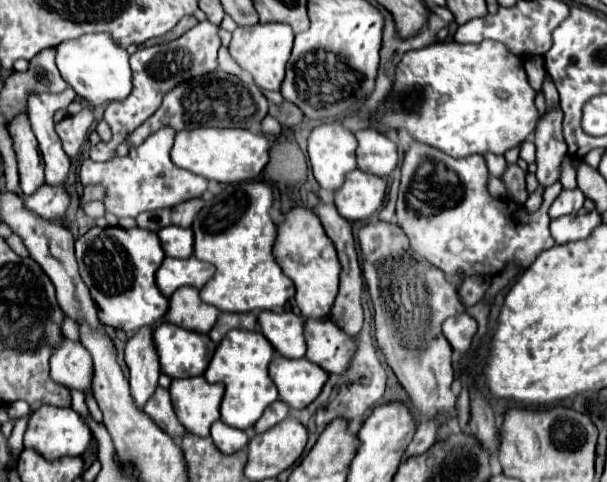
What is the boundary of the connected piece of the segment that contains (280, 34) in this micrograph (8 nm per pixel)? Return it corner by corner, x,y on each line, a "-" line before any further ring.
256,24
256,26
244,26
236,28
232,32
232,42
230,42
230,56
246,70
252,74
254,82
262,90
280,90
280,84
286,74
286,62
290,58
292,50
292,40
294,32
288,24

